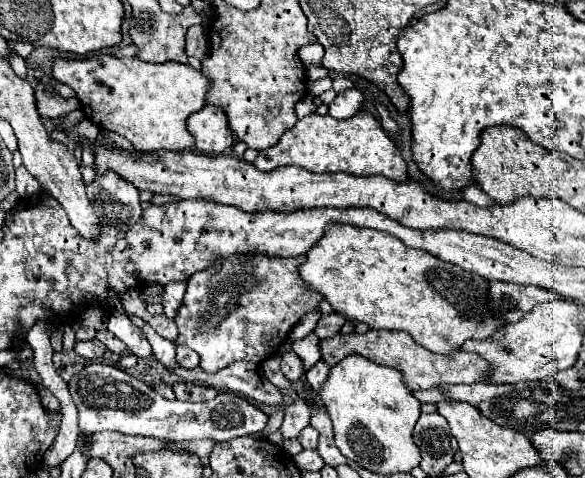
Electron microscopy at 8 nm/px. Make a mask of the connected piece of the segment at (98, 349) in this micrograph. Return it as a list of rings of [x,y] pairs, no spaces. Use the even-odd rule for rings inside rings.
[[[88,340],[88,342],[76,342],[76,348],[74,348],[76,354],[80,354],[84,360],[100,360],[104,354],[106,354],[106,346],[98,340]]]

